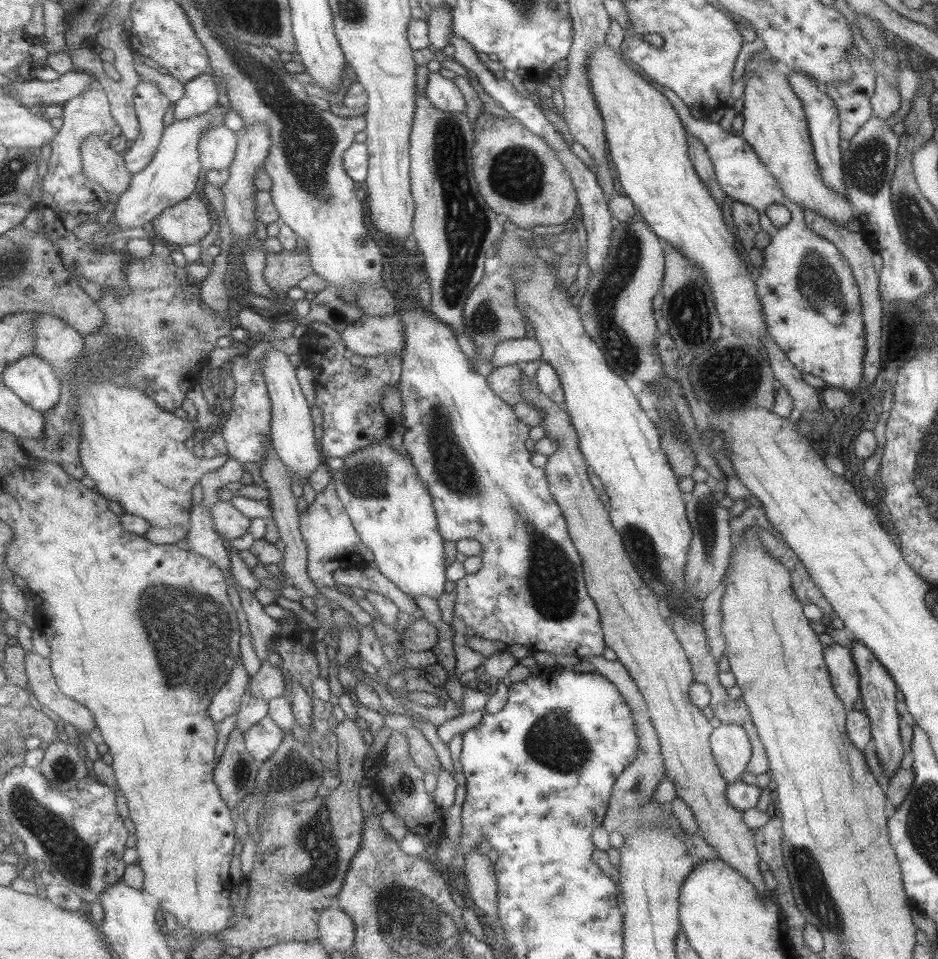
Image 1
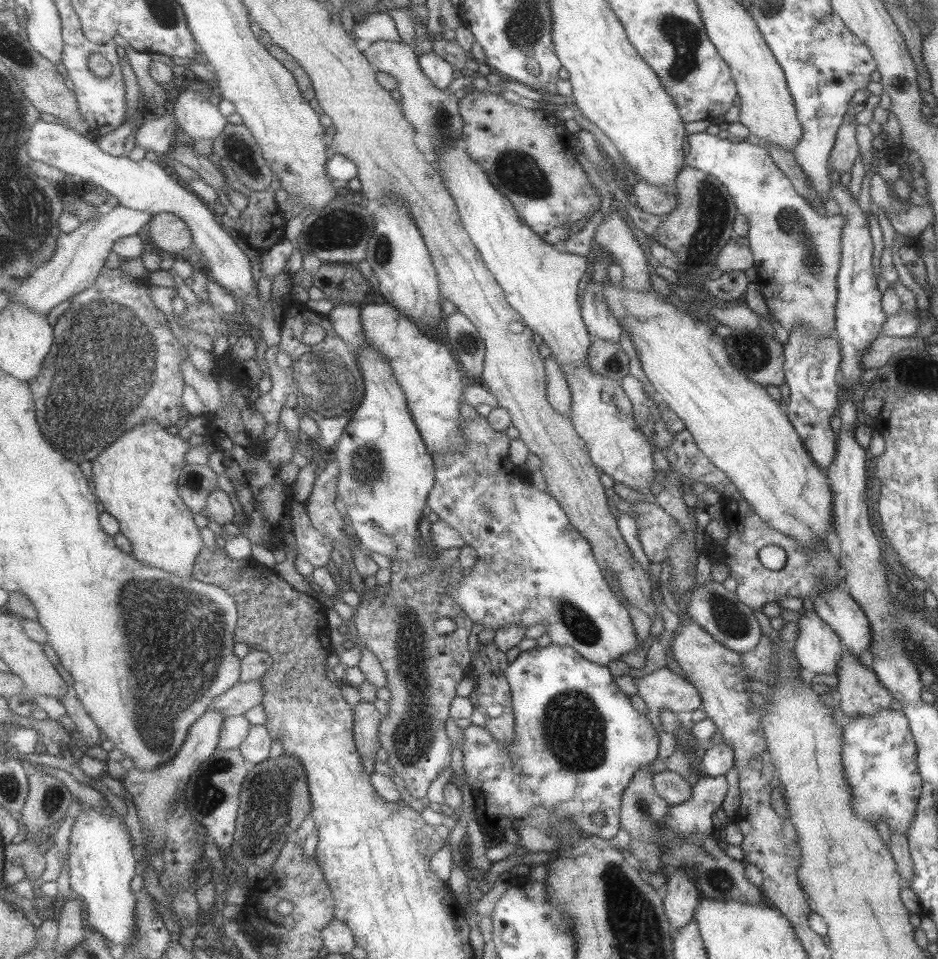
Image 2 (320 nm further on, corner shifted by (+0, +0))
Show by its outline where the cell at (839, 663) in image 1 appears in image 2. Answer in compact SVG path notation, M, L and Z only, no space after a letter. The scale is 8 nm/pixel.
M807 610L797 620L794 654L801 669L817 674L837 674L837 660L847 647L815 611Z

